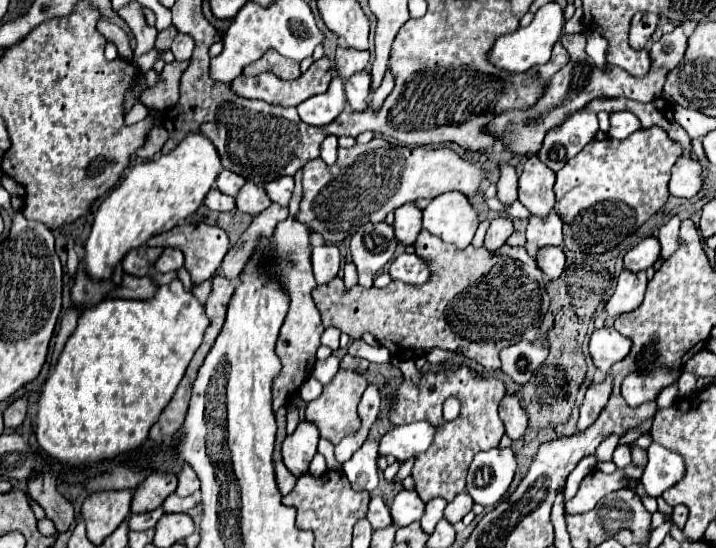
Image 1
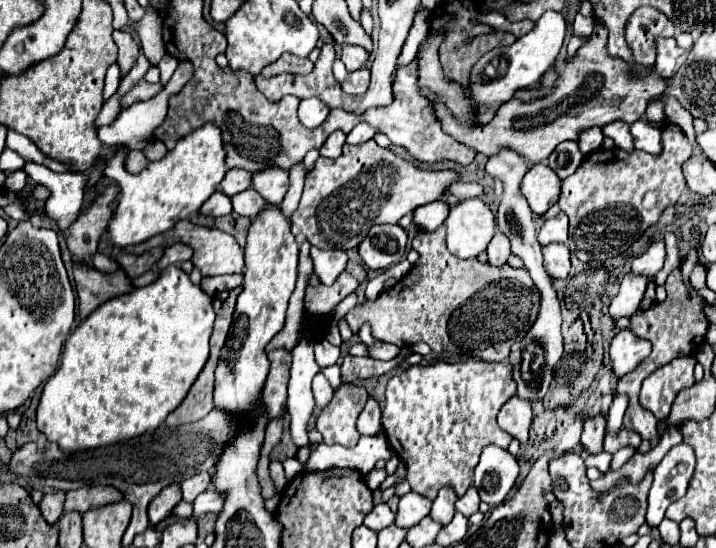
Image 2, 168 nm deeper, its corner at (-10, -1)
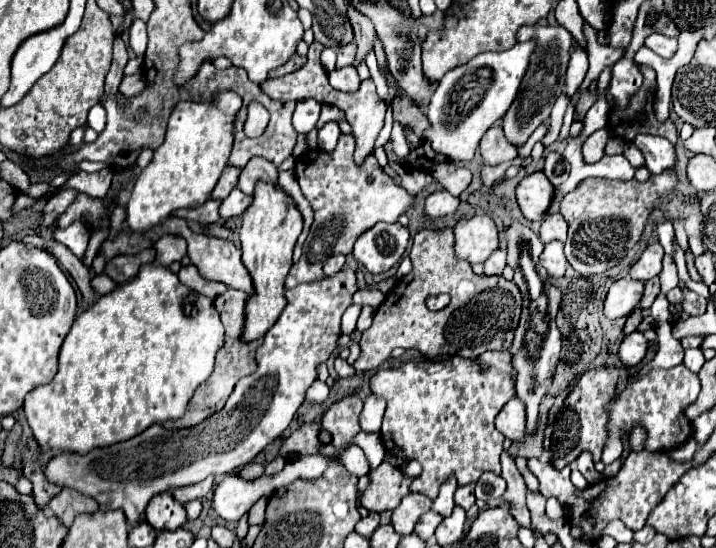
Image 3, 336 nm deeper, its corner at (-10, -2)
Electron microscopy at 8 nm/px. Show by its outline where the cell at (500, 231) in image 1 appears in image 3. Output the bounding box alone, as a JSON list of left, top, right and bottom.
[484,248,506,276]

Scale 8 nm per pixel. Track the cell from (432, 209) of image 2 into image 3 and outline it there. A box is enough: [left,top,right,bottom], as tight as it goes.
[426,190,460,218]

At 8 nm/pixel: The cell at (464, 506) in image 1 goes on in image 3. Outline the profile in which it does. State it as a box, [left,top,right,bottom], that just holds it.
[456,484,476,510]

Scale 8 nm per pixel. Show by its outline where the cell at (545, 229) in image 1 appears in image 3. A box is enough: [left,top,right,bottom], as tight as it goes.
[540,214,568,244]

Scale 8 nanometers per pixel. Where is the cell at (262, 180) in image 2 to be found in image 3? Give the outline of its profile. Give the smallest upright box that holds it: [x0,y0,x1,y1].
[238,158,278,194]

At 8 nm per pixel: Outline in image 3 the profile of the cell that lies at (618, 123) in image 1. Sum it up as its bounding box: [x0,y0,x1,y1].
[634,134,676,174]

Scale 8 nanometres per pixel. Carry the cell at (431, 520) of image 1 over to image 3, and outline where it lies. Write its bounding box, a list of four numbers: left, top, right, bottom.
[432,478,458,516]

